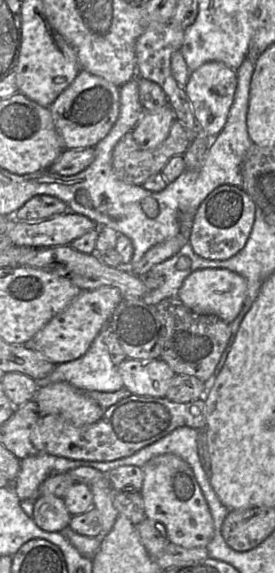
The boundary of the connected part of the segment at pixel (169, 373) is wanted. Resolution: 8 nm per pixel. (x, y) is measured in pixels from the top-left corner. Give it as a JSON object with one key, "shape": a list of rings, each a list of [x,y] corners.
{"shape":[[[127,358],[116,367],[124,388],[136,396],[165,398],[175,376],[171,368],[160,359],[140,361]]]}

